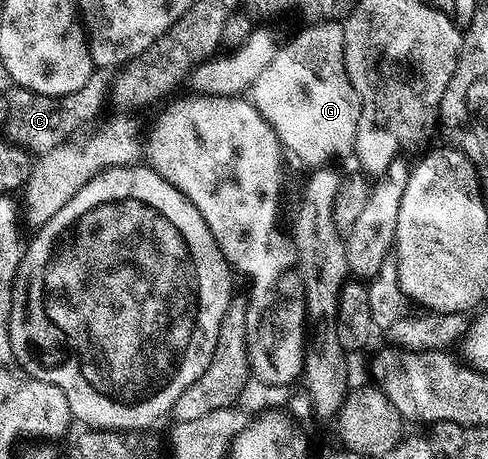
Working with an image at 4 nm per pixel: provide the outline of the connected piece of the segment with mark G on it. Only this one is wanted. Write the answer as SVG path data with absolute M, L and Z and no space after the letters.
M342 21L317 22L303 29L307 30L301 31L288 46L280 45L276 49L261 76L257 76L249 98L255 103L257 112L261 112L263 119L275 129L280 143L289 142L307 167L327 168L334 163L331 162L334 158L354 155L361 99L345 72Z

